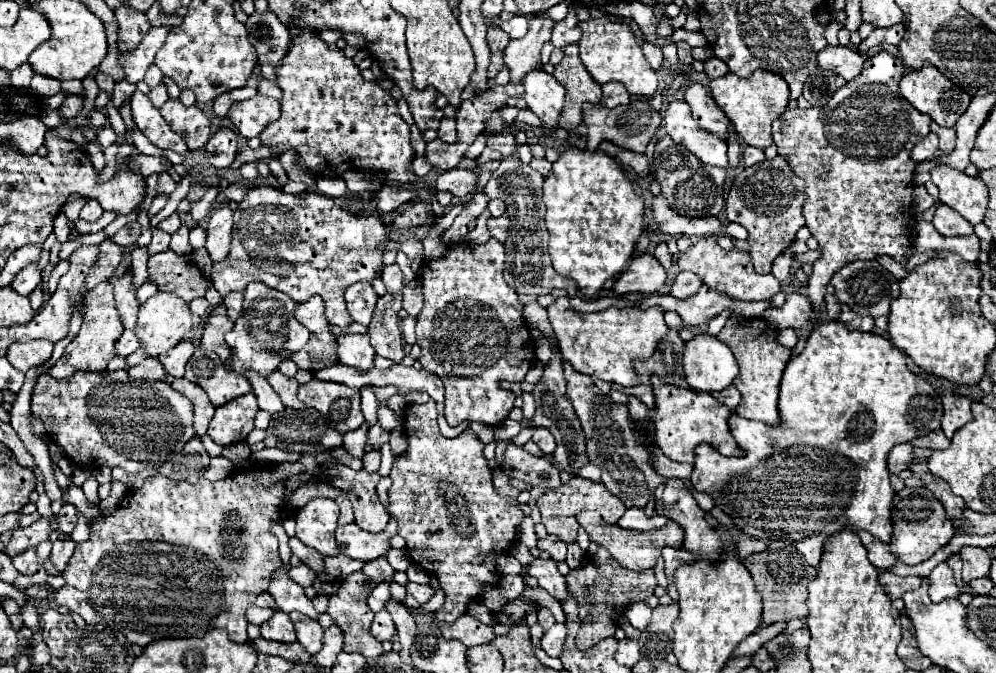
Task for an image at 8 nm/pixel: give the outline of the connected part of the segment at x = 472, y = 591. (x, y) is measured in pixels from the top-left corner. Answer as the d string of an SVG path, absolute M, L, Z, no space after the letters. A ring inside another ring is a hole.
M436 402L426 404L408 404L404 408L404 432L408 440L408 450L400 454L392 466L390 478L392 486L388 492L390 512L398 518L398 534L406 540L408 556L412 562L420 564L426 572L438 576L440 588L446 592L446 602L436 610L438 620L454 622L460 614L466 612L470 600L476 600L484 584L496 584L496 556L510 550L516 540L518 526L522 524L524 514L518 508L518 502L498 496L492 484L492 470L484 458L484 442L466 428L458 438L444 438L438 432L436 424Z

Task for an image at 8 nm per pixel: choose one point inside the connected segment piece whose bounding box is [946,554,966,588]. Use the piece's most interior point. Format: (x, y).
(954, 562)

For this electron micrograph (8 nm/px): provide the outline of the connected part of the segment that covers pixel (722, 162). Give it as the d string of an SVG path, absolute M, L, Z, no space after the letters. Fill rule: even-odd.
M672 100L668 104L668 108L662 112L662 118L664 118L668 136L676 144L682 144L686 150L690 150L694 156L698 156L704 164L718 166L718 168L728 166L726 140L696 126L696 122L690 114L690 106L684 100Z

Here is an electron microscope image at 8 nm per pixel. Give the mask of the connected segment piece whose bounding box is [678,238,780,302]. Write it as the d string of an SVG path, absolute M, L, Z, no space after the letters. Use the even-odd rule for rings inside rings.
M702 238L698 240L686 254L678 256L678 270L688 270L694 272L702 278L702 282L718 292L724 292L730 298L744 300L744 302L760 302L760 300L770 300L774 294L780 292L780 282L772 274L758 274L752 266L752 258L746 250L722 250L716 240L712 238Z

